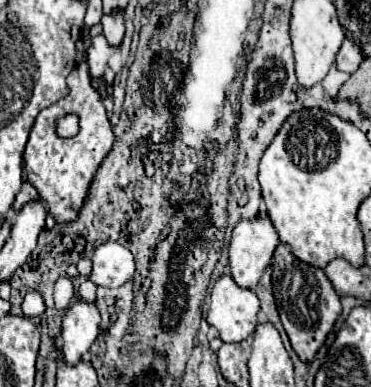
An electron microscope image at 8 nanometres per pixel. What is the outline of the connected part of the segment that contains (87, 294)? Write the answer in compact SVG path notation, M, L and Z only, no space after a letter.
M86 280L79 286L79 296L86 302L93 303L96 297L97 286L91 281Z

